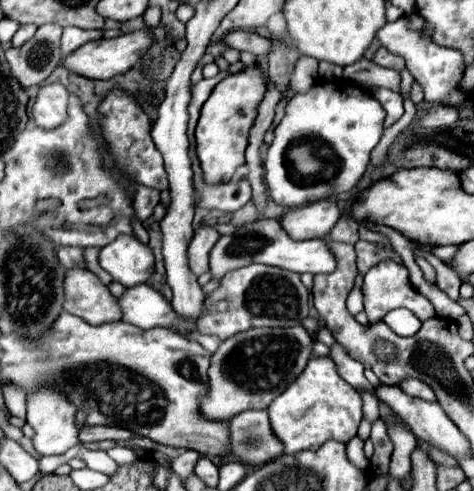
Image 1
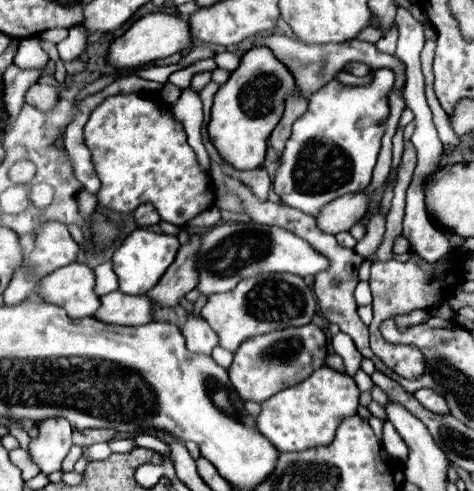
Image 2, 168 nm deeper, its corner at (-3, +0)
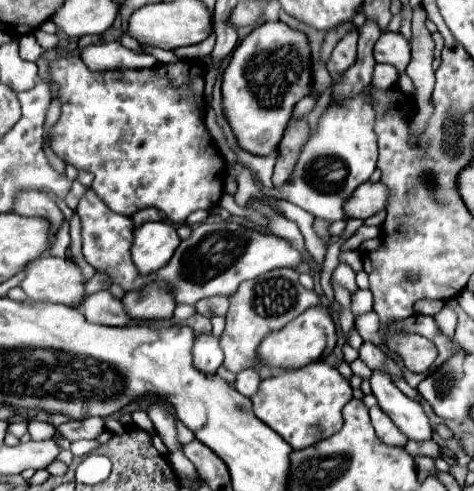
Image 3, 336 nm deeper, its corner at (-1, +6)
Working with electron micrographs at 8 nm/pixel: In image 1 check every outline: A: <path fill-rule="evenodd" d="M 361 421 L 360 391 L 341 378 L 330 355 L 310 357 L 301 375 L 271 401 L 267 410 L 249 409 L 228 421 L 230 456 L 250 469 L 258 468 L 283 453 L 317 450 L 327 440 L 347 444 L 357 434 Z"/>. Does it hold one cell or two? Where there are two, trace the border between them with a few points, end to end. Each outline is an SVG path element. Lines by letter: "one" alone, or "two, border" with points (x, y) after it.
A: two, border (267, 410), (270, 428), (283, 446), (284, 452)

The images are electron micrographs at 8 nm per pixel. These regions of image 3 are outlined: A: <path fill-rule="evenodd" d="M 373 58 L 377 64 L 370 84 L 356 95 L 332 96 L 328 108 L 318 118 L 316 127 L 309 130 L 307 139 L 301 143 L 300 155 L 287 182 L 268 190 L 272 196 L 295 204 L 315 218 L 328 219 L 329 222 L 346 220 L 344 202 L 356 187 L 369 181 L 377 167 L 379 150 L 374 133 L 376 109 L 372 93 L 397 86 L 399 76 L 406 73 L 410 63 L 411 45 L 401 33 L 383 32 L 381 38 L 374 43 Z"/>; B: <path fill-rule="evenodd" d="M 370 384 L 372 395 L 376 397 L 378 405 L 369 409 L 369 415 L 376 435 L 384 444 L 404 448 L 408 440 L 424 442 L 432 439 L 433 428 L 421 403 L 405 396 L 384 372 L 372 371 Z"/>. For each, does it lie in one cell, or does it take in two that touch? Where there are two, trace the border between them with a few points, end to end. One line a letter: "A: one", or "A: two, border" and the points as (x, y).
A: two, border (377, 63), (390, 63), (399, 75)
B: two, border (376, 405), (389, 417), (407, 440)

